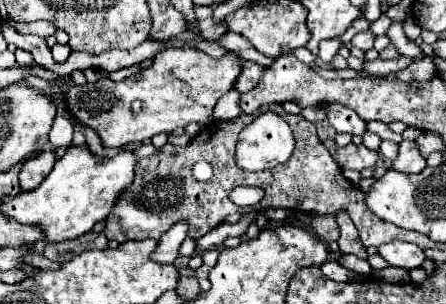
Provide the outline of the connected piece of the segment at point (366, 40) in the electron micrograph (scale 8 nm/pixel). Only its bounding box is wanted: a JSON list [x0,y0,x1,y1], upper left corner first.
[352,29,376,51]

